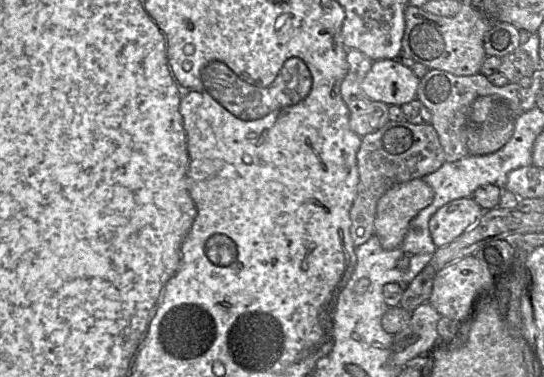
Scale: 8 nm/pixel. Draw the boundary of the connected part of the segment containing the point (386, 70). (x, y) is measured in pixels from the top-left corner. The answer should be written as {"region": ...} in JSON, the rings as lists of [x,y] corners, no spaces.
{"region":[[[381,59],[373,62],[361,88],[374,101],[402,106],[416,98],[419,83],[411,68],[394,59]]]}

